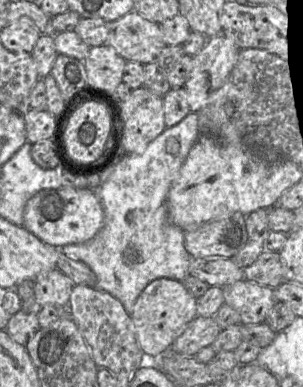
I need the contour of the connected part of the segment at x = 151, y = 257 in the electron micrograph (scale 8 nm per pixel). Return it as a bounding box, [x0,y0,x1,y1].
[60,112,199,314]

